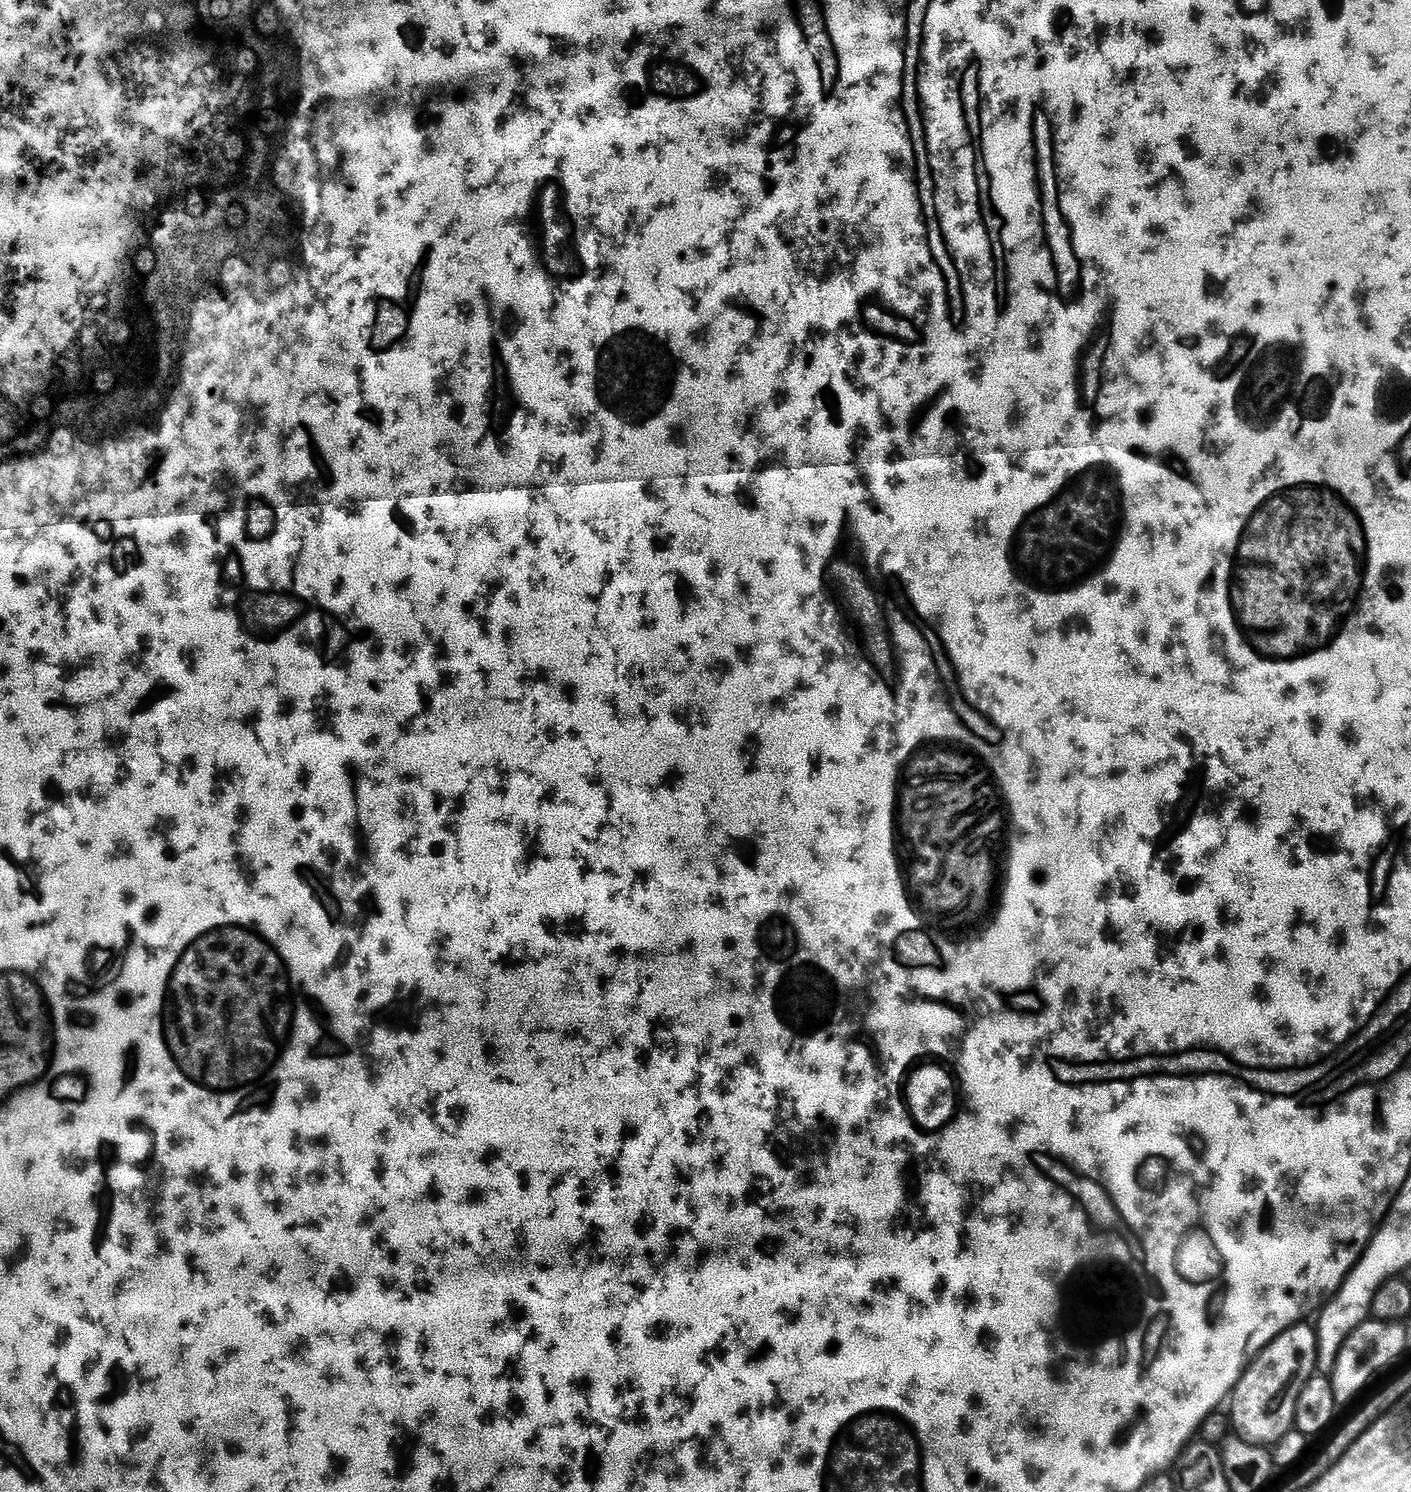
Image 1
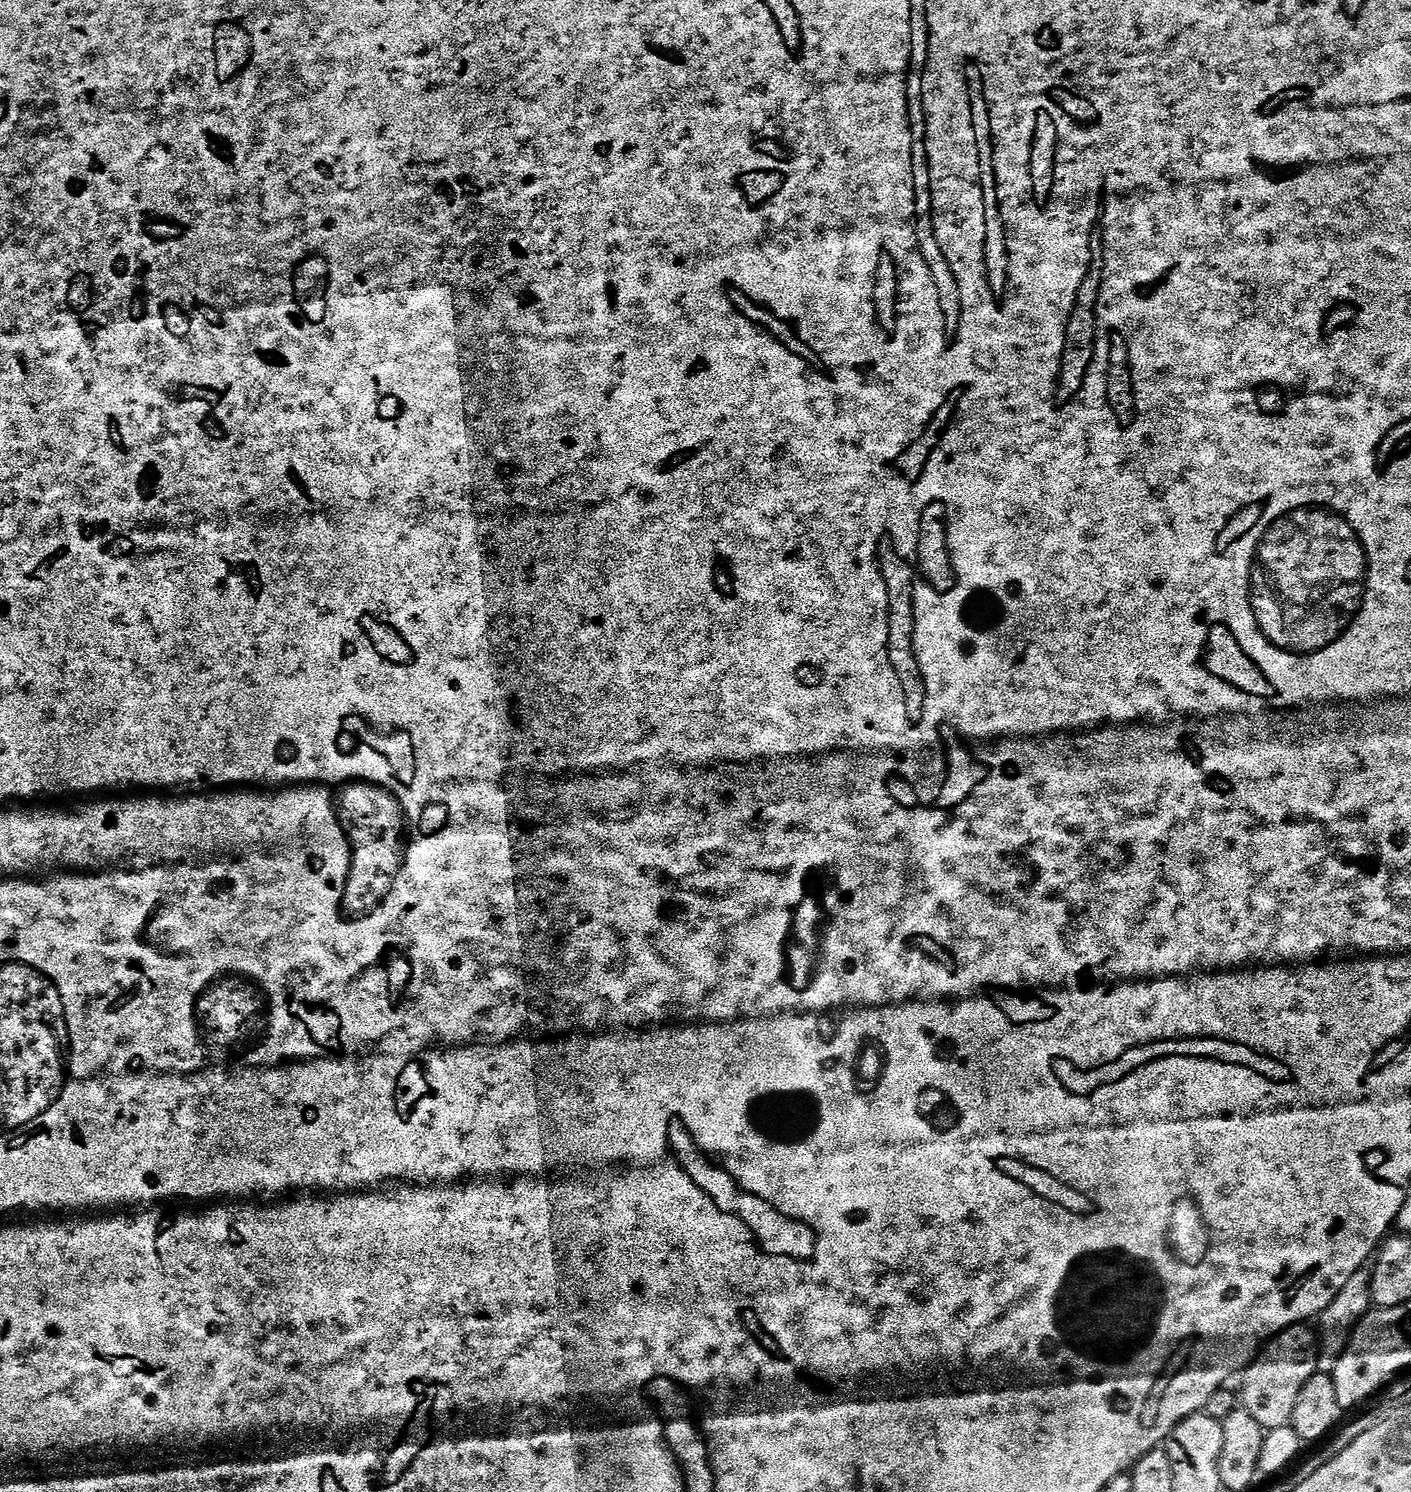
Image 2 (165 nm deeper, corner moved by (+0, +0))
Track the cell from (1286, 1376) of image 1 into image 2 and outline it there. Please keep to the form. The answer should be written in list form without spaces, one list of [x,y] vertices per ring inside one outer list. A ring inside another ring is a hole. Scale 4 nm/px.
[[[1297,1326],[1279,1332],[1267,1341],[1263,1351],[1243,1369],[1244,1385],[1238,1388],[1242,1407],[1254,1414],[1255,1420],[1266,1430],[1291,1425],[1298,1394],[1302,1394],[1302,1386],[1306,1386],[1306,1382],[1310,1382],[1312,1375],[1318,1371],[1321,1353],[1318,1336],[1308,1328],[1311,1327]]]

